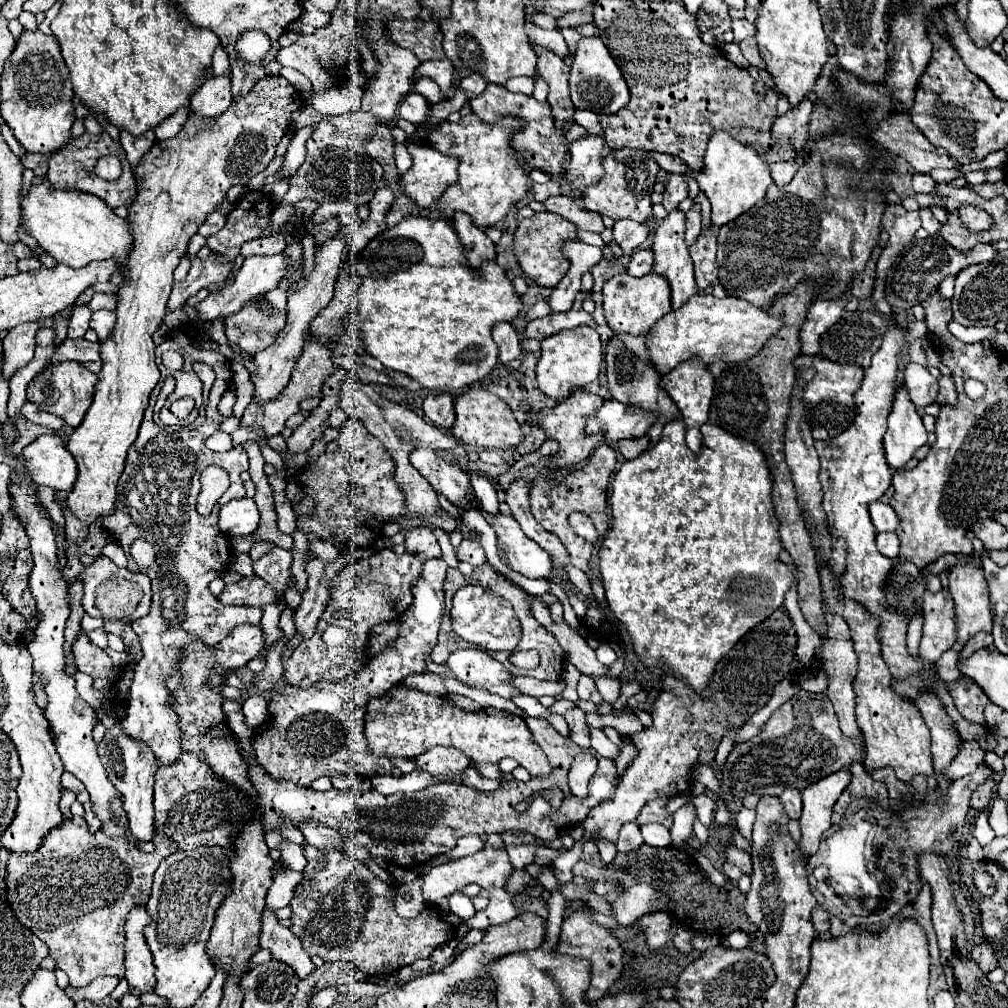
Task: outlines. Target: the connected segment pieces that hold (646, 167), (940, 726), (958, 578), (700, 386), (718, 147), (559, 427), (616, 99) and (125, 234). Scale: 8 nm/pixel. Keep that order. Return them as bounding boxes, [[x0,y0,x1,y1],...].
[[584,149,660,223],[914,693,960,791],[948,563,992,643],[660,357,714,451],[694,129,774,227],[538,389,604,467],[570,37,630,115],[22,181,134,271]]

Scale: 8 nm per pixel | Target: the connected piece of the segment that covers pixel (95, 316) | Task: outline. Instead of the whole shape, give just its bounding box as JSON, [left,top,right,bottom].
[90,311,116,341]

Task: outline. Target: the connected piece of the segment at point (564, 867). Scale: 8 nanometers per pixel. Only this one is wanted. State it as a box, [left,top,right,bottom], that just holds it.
[554,835,588,883]

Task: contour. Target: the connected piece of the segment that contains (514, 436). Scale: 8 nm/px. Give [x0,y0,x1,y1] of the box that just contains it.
[450,387,524,449]

